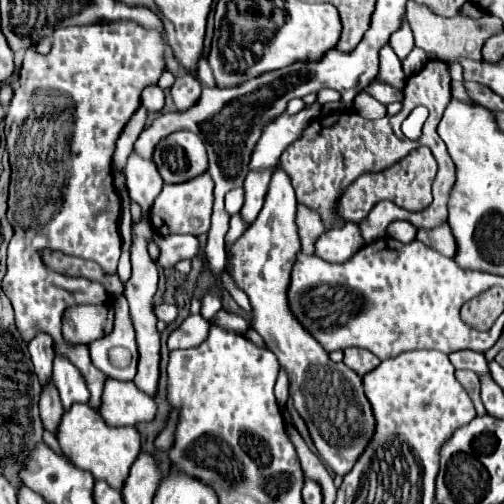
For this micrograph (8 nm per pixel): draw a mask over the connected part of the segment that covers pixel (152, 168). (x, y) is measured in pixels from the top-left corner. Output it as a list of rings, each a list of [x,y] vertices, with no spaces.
[[[132,153],[128,157],[124,173],[128,179],[126,187],[128,187],[130,197],[142,207],[142,211],[150,211],[154,199],[160,195],[162,185],[164,185],[162,177],[156,169],[156,163],[152,163],[152,159],[146,161],[140,155]]]

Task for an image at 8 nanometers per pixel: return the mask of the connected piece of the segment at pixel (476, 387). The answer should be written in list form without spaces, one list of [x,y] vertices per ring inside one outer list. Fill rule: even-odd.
[[[456,371],[456,379],[460,381],[460,385],[468,391],[474,407],[476,407],[476,413],[478,415],[484,415],[484,405],[482,405],[482,399],[480,399],[480,379],[474,371]]]

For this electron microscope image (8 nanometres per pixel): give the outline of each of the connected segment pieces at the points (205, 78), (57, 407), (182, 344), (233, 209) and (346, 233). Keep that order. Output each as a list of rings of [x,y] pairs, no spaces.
[[[204,57],[198,61],[198,79],[200,79],[206,87],[214,87],[214,85],[216,85],[216,79],[214,79],[214,75],[212,75],[212,69],[210,69],[210,65],[208,65],[208,61],[206,61]]]
[[[50,383],[48,387],[42,389],[42,395],[40,395],[40,417],[42,417],[44,429],[50,431],[52,435],[56,435],[62,415],[64,415],[64,409],[62,409],[58,391],[56,391],[56,387]]]
[[[190,315],[176,331],[168,337],[168,349],[188,349],[200,345],[208,337],[208,327],[212,327],[212,321],[204,319],[202,315]]]
[[[242,187],[235,188],[226,194],[226,211],[230,215],[236,215],[243,206],[244,189]]]
[[[348,221],[342,227],[332,227],[324,231],[324,235],[316,239],[314,255],[330,263],[342,263],[348,261],[348,257],[352,257],[360,247],[364,247],[360,227],[358,223]]]

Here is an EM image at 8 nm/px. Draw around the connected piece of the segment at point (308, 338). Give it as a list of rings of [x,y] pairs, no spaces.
[[[276,165],[262,211],[248,231],[230,247],[232,277],[252,303],[252,327],[262,335],[266,347],[278,357],[290,377],[294,407],[306,421],[318,455],[334,469],[336,475],[344,477],[352,471],[356,459],[364,453],[364,447],[368,447],[376,421],[372,405],[362,389],[362,377],[344,363],[334,363],[320,343],[292,317],[286,291],[290,269],[300,249],[302,245],[296,229],[296,195],[290,177],[280,165]]]

